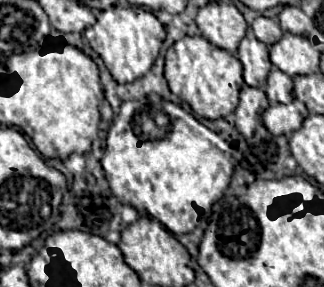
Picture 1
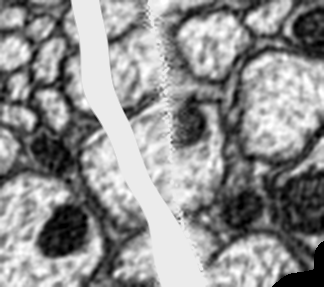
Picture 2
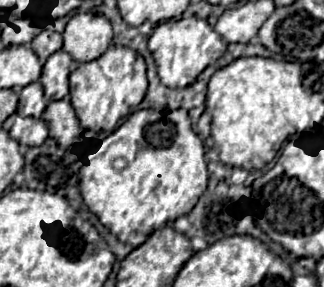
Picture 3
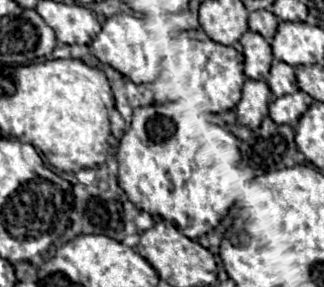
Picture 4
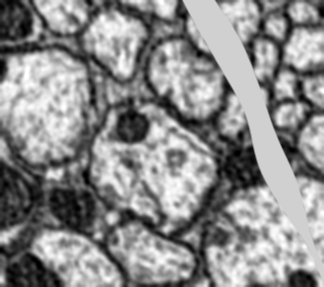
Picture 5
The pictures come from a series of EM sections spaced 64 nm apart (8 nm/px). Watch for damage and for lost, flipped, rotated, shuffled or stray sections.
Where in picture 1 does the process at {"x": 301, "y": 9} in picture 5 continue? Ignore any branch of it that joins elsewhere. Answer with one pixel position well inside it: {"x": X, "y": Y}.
{"x": 293, "y": 20}

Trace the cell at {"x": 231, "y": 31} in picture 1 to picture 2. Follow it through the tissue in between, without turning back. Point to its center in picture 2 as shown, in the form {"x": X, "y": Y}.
{"x": 112, "y": 15}

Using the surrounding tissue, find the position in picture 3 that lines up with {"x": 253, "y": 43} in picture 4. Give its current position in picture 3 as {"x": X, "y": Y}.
{"x": 59, "y": 64}

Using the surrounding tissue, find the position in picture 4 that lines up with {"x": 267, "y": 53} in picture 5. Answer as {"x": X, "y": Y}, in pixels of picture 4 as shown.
{"x": 257, "y": 50}

